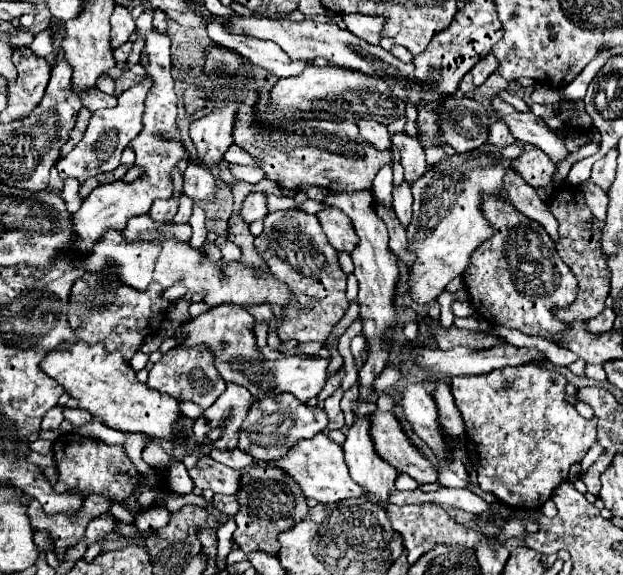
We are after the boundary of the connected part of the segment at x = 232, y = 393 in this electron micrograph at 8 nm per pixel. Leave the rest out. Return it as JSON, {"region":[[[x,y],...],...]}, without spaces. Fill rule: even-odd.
{"region":[[[227,386],[227,390],[217,398],[217,402],[195,420],[193,430],[197,442],[201,446],[211,444],[219,450],[235,448],[239,440],[239,430],[253,402],[255,400],[251,398],[249,390],[245,390],[243,386]],[[217,426],[223,426],[223,436],[215,442],[207,442],[207,434]]]}

